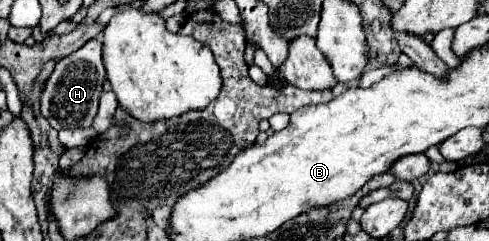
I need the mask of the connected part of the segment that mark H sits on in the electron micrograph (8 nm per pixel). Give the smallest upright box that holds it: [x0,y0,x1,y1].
[39,38,105,128]

